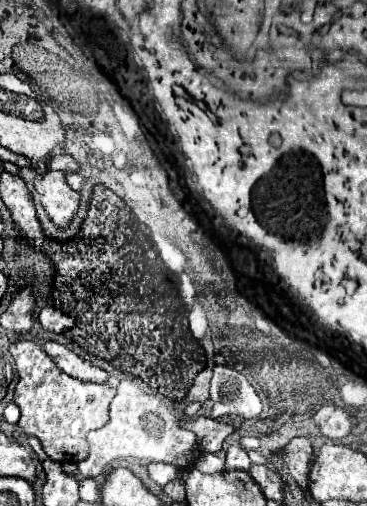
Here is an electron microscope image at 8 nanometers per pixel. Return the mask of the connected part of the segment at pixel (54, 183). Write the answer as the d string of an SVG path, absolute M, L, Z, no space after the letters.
M47 171L35 183L35 191L39 193L39 199L45 207L45 211L51 215L51 219L59 227L65 227L67 221L73 217L73 213L77 209L77 203L79 203L79 193L73 191L65 183L65 173Z

